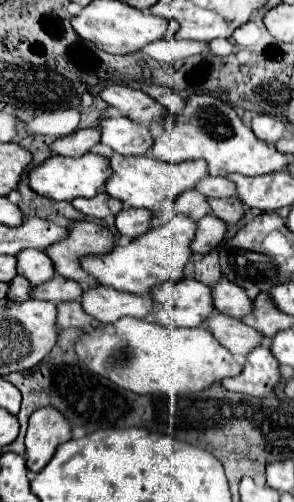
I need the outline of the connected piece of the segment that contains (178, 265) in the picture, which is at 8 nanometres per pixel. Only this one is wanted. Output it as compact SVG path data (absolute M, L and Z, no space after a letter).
M176 214L166 224L150 228L142 236L134 238L126 246L114 246L112 252L102 256L84 256L80 266L102 286L110 286L120 292L130 294L148 294L160 282L176 282L184 276L184 266L190 260L190 240L194 236L196 222L188 216Z

